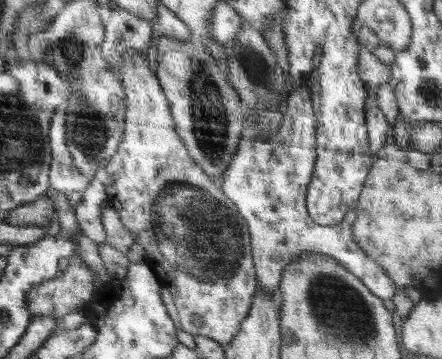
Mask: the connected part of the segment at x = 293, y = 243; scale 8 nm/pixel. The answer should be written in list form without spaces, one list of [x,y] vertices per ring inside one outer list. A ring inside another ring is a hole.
[[[310,83],[292,91],[284,108],[283,125],[276,134],[265,139],[245,139],[239,143],[228,173],[215,181],[224,195],[248,221],[251,233],[252,258],[255,260],[258,287],[269,297],[277,296],[284,269],[308,251],[329,255],[339,260],[353,275],[358,276],[381,300],[393,299],[396,291],[391,276],[361,248],[353,235],[358,210],[344,215],[342,223],[321,226],[308,214],[308,187],[315,175],[317,157],[317,127]]]

